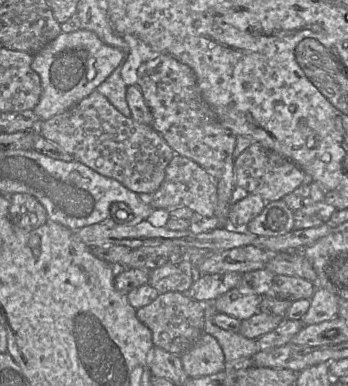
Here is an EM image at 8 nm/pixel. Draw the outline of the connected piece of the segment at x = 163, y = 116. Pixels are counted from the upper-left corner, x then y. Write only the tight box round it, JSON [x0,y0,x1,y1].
[137,54,236,225]

